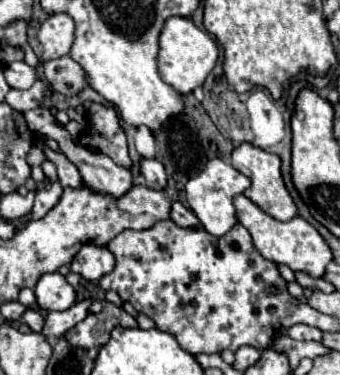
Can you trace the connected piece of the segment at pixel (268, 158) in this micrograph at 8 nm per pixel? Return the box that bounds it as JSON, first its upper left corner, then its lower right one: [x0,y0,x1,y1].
[231,142,297,220]

